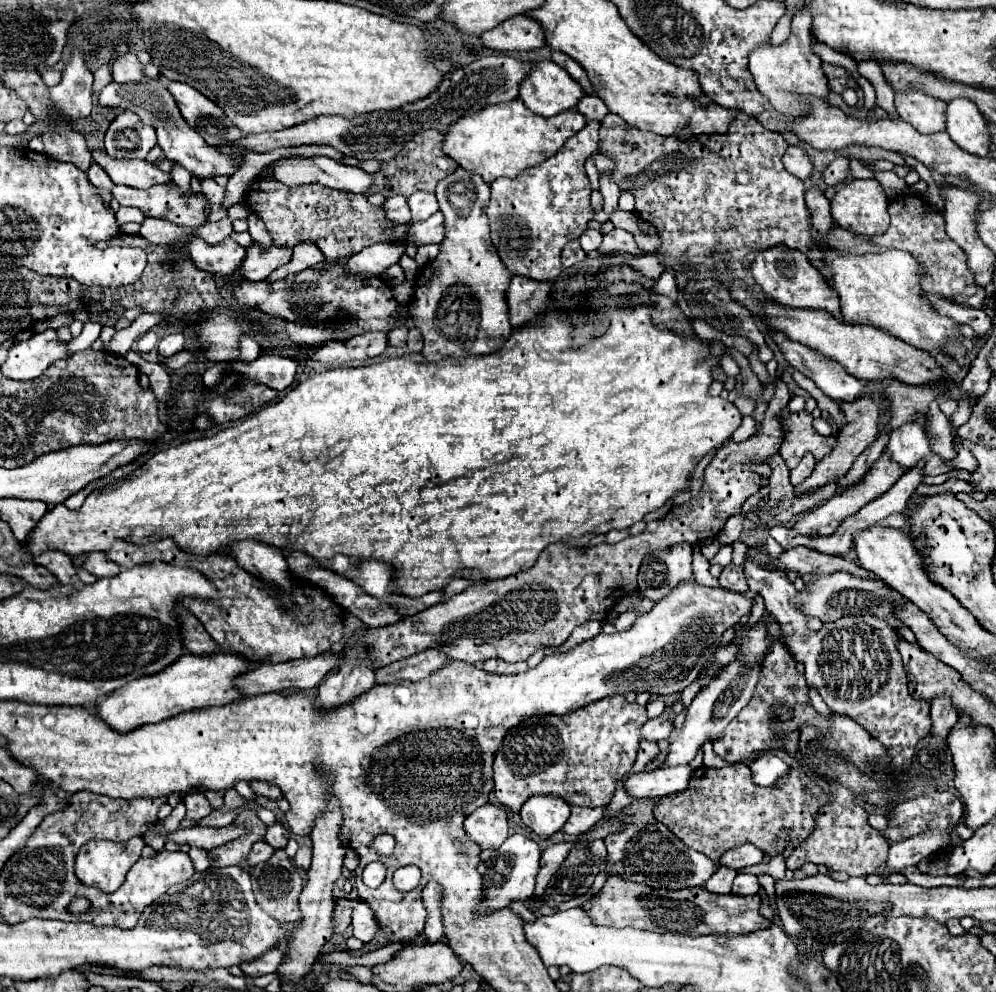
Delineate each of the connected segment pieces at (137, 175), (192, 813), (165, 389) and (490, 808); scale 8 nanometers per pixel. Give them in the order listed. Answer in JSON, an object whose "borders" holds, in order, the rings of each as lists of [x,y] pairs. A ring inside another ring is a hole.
{"borders":[[[[93,152],[93,160],[105,168],[115,184],[125,184],[131,188],[151,188],[153,184],[169,184],[171,176],[159,170],[155,164],[145,160],[115,160],[105,152]]],[[[191,792],[183,796],[183,804],[187,806],[187,818],[189,820],[201,820],[211,812],[209,802],[205,800],[203,792]]],[[[143,362],[139,366],[141,372],[145,372],[149,376],[149,382],[151,382],[151,390],[153,394],[157,396],[157,400],[165,400],[169,402],[169,396],[171,396],[171,376],[169,372],[163,368],[163,364],[153,364],[153,362]]],[[[485,804],[477,808],[473,814],[465,820],[465,832],[475,840],[483,850],[485,848],[499,848],[503,840],[509,836],[507,826],[507,814],[497,804]]]]}

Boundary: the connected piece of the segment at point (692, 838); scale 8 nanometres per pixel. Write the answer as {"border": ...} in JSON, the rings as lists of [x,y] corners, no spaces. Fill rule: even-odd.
{"border":[[[731,764],[725,768],[697,768],[685,792],[661,798],[653,814],[663,822],[685,846],[703,852],[711,860],[719,860],[727,850],[745,842],[755,844],[769,856],[783,852],[785,842],[797,846],[813,830],[819,806],[827,802],[821,780],[801,768],[787,774],[787,784],[763,788],[751,780],[747,764]]]}

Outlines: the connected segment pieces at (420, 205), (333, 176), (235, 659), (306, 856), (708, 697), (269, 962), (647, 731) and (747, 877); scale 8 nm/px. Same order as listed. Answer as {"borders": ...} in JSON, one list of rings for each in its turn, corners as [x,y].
{"borders":[[[[413,192],[409,196],[409,208],[411,208],[413,220],[425,220],[439,210],[435,194],[431,192]]],[[[293,156],[287,160],[279,160],[275,168],[271,170],[275,170],[273,174],[277,180],[289,186],[319,182],[335,190],[367,194],[371,190],[371,184],[375,184],[373,174],[357,166],[347,166],[347,164],[335,162],[331,158],[323,158],[323,156],[315,156],[315,158]]],[[[185,654],[171,668],[157,672],[155,676],[143,676],[139,680],[131,680],[123,688],[107,694],[103,702],[95,706],[95,714],[115,732],[127,734],[143,724],[155,724],[165,718],[177,716],[187,710],[199,710],[209,706],[225,706],[241,698],[239,690],[233,686],[233,678],[241,672],[249,670],[245,658],[235,654],[211,654],[211,656],[193,656]]],[[[299,846],[299,850],[297,850],[293,862],[295,862],[297,868],[307,870],[307,868],[311,866],[311,850],[309,850],[309,846]]],[[[759,622],[753,628],[749,628],[743,636],[743,648],[741,648],[741,656],[739,660],[731,662],[715,680],[711,680],[709,686],[705,686],[695,700],[691,702],[689,710],[687,710],[687,720],[685,724],[677,730],[673,728],[673,734],[669,736],[669,752],[661,764],[663,766],[679,766],[679,764],[689,764],[695,754],[699,752],[699,748],[709,742],[713,736],[717,736],[719,732],[723,732],[723,728],[747,706],[747,702],[753,696],[755,684],[757,684],[757,676],[759,676],[759,666],[761,660],[771,644],[765,624]]],[[[273,948],[271,952],[265,952],[265,956],[253,960],[253,962],[243,964],[241,970],[243,970],[247,976],[273,974],[273,972],[277,972],[279,966],[283,964],[283,958],[287,958],[287,952],[285,952],[285,950],[279,950],[279,948]]],[[[659,716],[659,718],[651,718],[647,720],[643,726],[641,726],[641,736],[645,740],[653,740],[653,742],[659,742],[663,738],[667,738],[671,734],[671,728],[673,724],[665,718],[665,716]]],[[[737,874],[733,880],[733,894],[737,896],[747,896],[747,894],[757,894],[759,892],[759,882],[757,876],[753,874]]]]}

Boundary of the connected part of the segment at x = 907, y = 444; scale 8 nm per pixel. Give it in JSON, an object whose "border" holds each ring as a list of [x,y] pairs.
{"border":[[[915,420],[905,422],[897,430],[893,430],[889,434],[889,442],[887,442],[885,450],[889,452],[891,460],[901,464],[903,468],[913,468],[915,464],[925,462],[923,472],[931,474],[931,476],[949,472],[951,468],[965,468],[965,470],[975,468],[973,454],[965,452],[965,450],[961,450],[957,458],[945,462],[937,452],[933,452],[927,432]]]}

